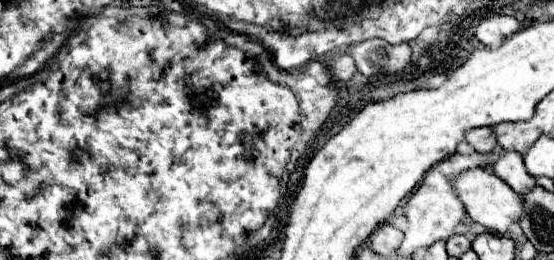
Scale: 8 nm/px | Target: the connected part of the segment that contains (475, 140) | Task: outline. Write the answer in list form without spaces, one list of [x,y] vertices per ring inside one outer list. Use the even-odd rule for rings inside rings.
[[[478,127],[478,129],[470,129],[466,133],[466,141],[478,151],[478,153],[492,153],[498,145],[496,135],[490,127]]]

